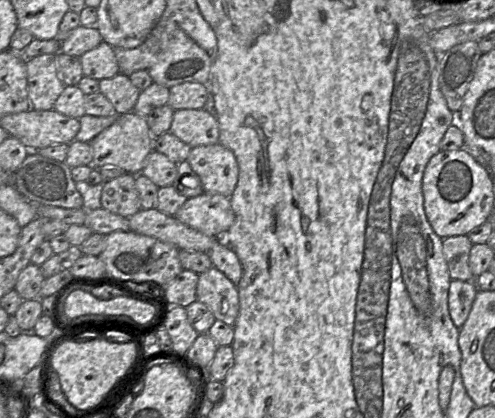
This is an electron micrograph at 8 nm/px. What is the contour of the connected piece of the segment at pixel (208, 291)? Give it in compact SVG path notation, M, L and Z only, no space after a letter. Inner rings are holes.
M215 267L199 274L197 301L205 304L217 320L233 326L239 314L239 293L224 273Z

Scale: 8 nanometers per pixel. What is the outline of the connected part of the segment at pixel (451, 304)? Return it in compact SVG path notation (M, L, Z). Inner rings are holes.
M451 279L448 290L448 311L452 322L458 329L465 323L477 291L475 279L474 281Z

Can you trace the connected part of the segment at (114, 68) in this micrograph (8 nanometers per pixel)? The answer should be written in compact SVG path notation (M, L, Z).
M104 41L81 55L80 61L84 76L89 78L101 80L111 78L120 72L115 49Z

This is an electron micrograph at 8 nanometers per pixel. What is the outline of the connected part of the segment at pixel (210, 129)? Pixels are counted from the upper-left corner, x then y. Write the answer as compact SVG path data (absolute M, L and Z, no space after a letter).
M203 108L175 110L170 132L191 148L219 142L218 121Z

